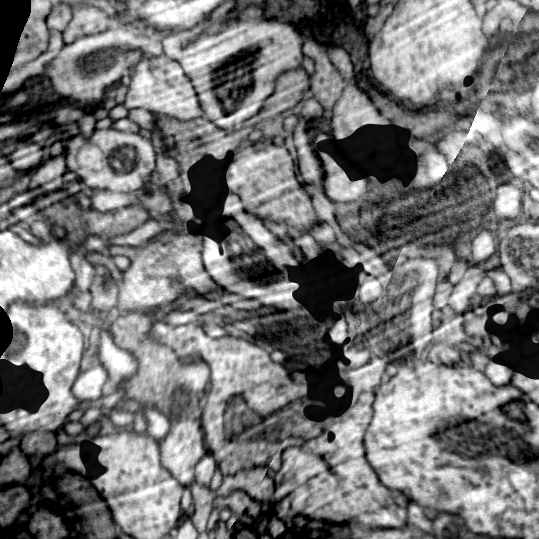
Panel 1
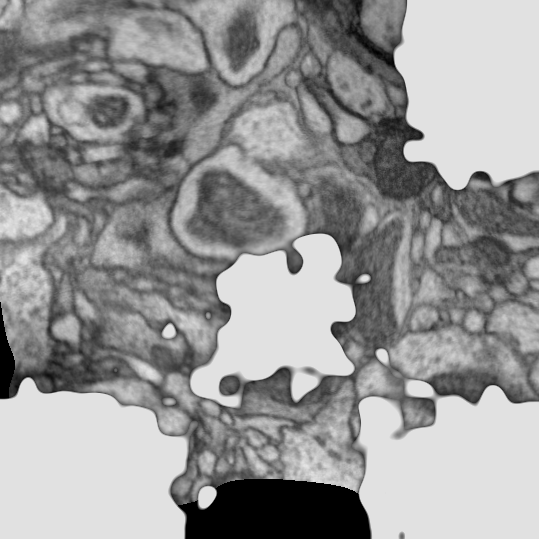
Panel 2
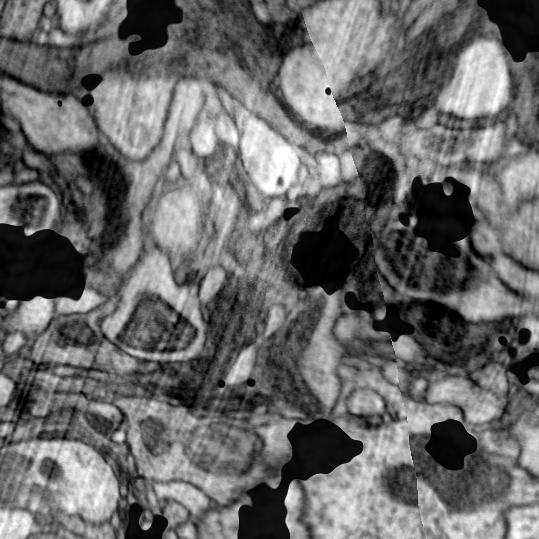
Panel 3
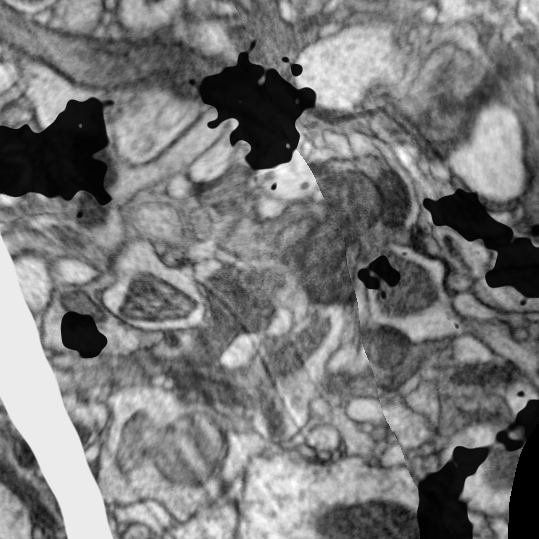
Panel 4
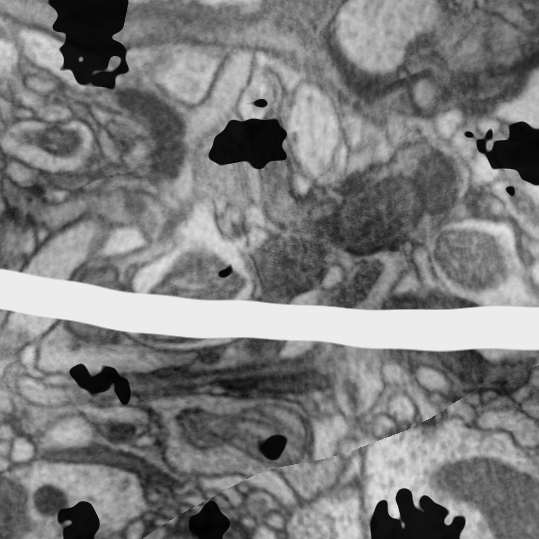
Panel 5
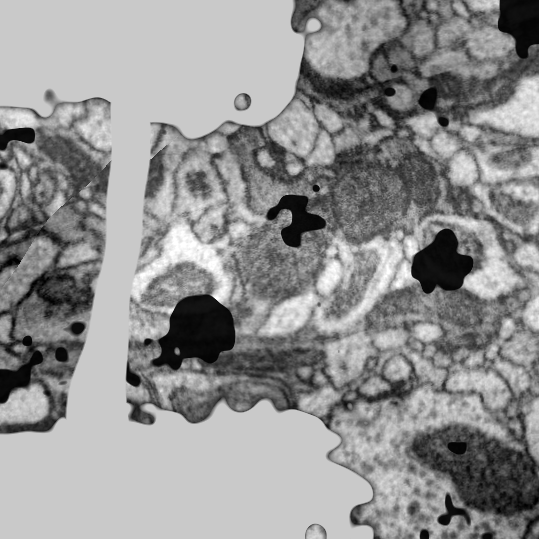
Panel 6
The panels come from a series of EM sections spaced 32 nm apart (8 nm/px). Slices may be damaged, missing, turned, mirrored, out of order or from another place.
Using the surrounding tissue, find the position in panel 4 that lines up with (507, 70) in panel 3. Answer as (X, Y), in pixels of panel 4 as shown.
(522, 158)

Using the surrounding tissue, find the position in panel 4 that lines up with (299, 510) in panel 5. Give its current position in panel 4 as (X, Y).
(174, 534)

